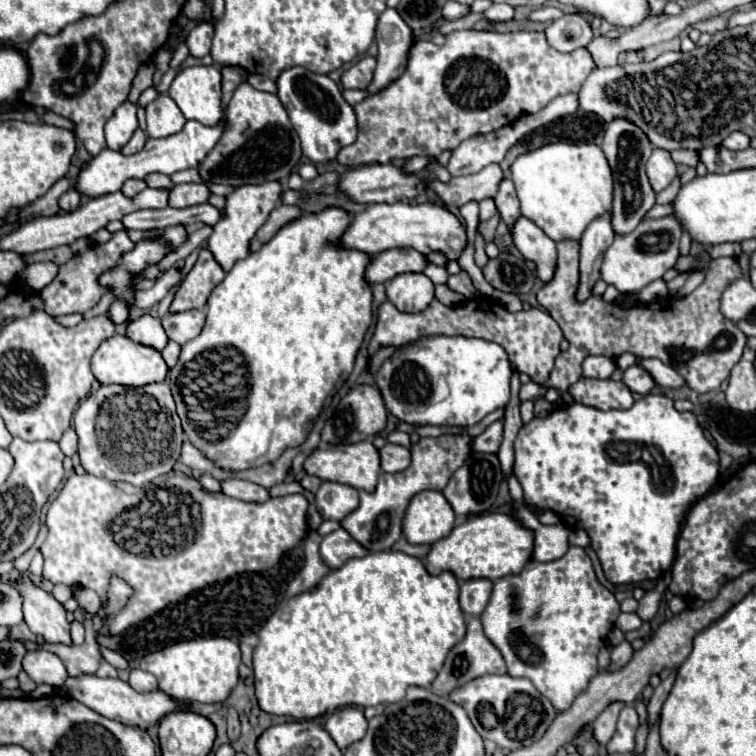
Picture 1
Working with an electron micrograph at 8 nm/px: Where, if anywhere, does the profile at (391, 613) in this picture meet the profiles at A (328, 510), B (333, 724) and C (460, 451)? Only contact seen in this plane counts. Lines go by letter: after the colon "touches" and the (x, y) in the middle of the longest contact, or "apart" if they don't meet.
A: apart
B: touches (344, 706)
C: touches (380, 551)

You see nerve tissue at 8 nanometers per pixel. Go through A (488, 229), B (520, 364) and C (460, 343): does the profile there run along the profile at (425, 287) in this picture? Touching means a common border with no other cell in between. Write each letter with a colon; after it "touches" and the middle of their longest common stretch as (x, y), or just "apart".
A: apart
B: touches (409, 312)
C: apart

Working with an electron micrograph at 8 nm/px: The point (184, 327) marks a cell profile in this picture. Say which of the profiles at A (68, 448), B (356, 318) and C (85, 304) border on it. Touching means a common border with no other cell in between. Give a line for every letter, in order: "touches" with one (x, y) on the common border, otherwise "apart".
A: apart
B: touches (200, 331)
C: apart

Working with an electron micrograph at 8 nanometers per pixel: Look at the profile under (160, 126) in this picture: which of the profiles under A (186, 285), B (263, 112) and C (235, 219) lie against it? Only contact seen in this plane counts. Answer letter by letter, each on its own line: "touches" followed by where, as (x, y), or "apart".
A: apart
B: apart
C: apart

